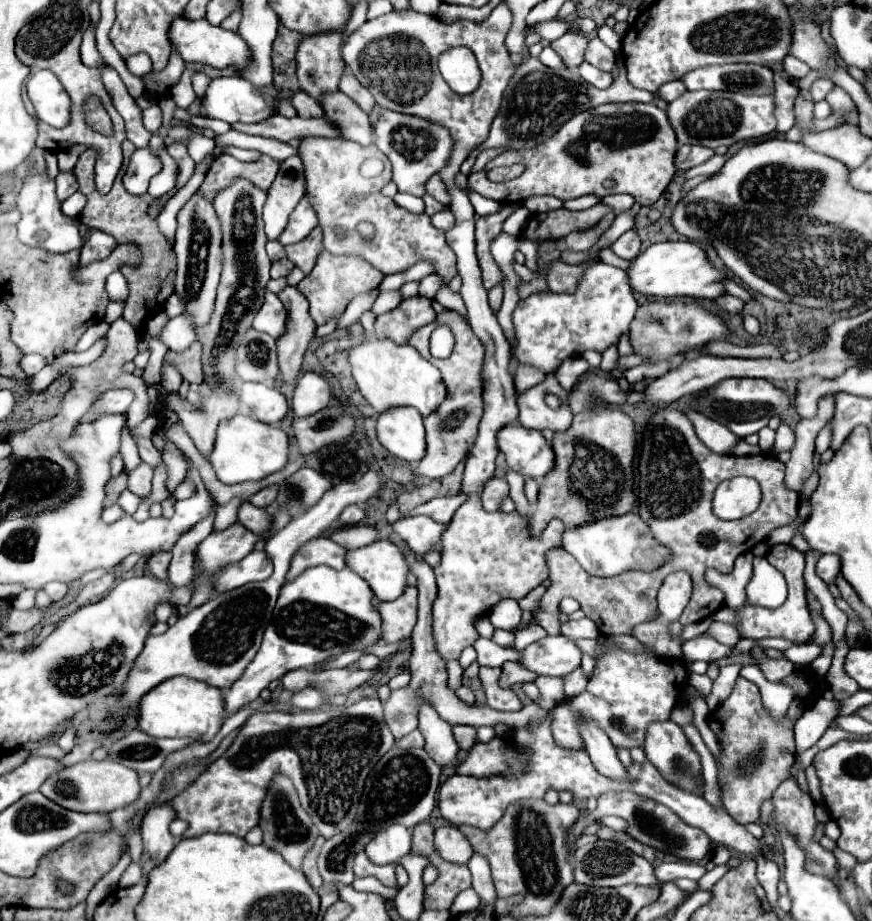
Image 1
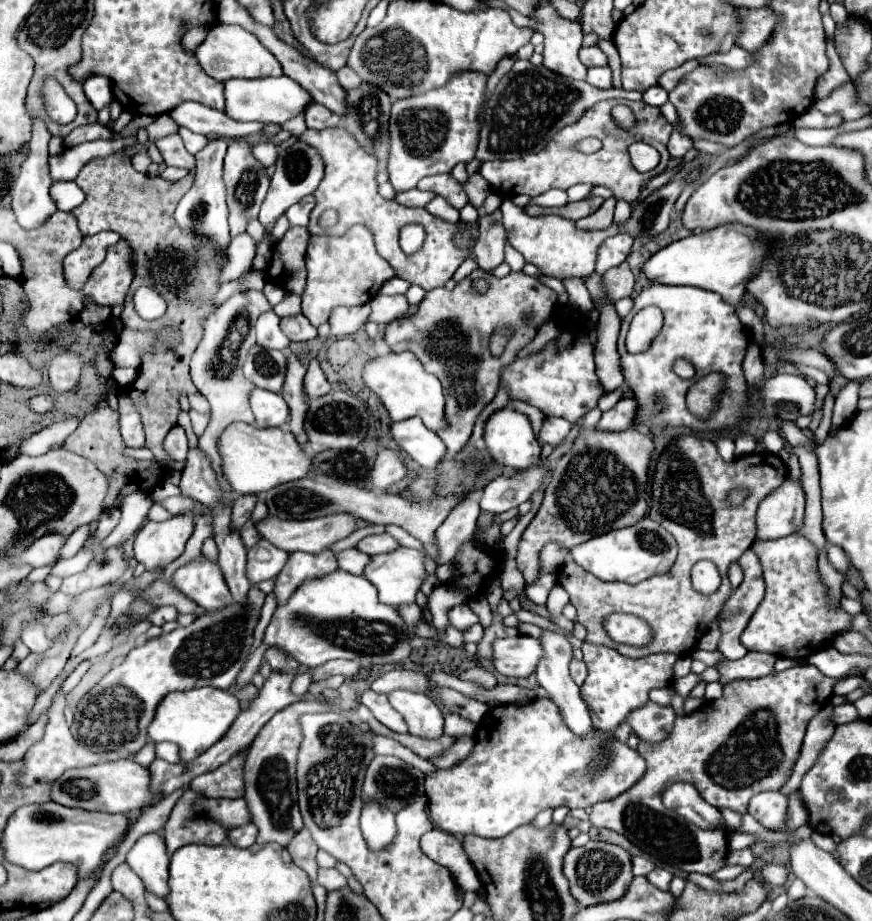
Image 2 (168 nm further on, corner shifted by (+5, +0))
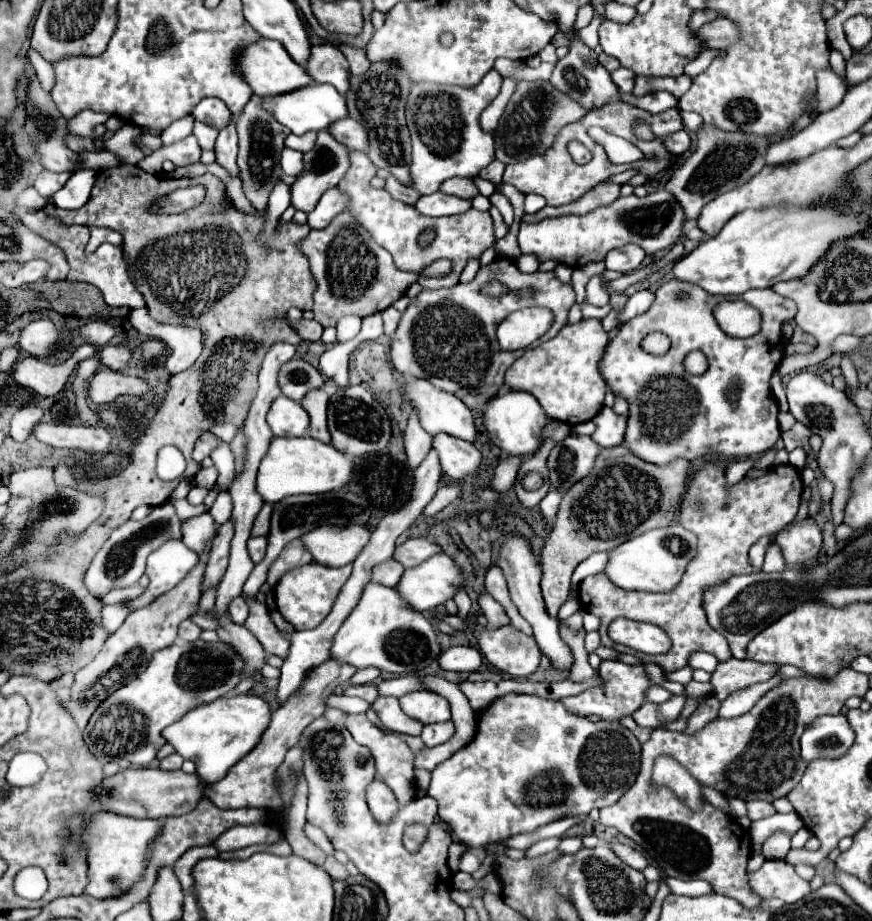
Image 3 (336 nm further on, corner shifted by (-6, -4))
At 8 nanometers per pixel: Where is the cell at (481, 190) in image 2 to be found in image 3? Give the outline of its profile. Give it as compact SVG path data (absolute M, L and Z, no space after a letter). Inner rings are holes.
M491 206L491 218L493 218L493 230L495 230L495 238L499 240L499 238L503 238L505 234L507 234L507 226L505 226L505 222L503 222L503 218L501 218L501 214L499 214L499 210L495 210L495 206Z

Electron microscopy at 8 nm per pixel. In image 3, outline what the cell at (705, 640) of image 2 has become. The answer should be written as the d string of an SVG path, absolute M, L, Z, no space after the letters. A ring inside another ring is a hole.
M731 658L727 662L719 662L715 672L711 674L713 696L717 696L719 700L725 700L729 694L737 690L743 690L747 686L773 678L775 670L777 670L775 664L751 662L747 658L745 660Z

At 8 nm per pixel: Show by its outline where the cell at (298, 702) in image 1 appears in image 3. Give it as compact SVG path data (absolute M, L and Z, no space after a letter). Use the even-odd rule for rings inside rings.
M363 668L363 670L357 670L357 674L351 678L351 684L367 684L367 682L373 682L379 674L381 674L379 668Z

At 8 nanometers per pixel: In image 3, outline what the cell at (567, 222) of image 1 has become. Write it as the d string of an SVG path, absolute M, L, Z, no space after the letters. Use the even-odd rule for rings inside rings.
M599 182L587 194L583 194L583 198L563 204L563 206L545 206L537 214L525 214L523 220L541 222L545 218L555 218L555 216L565 216L565 214L587 214L595 210L595 206L605 206L605 204L611 204L615 198L619 198L619 188L621 186L613 182Z

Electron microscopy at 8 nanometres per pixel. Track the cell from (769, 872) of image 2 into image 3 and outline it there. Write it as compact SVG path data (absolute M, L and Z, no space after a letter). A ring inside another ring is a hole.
M765 860L765 864L749 874L749 888L759 898L781 898L785 904L801 900L811 888L809 882L797 876L785 860Z

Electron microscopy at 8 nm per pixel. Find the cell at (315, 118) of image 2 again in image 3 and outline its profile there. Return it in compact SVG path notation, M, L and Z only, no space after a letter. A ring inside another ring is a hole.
M345 118L343 122L335 122L335 126L331 126L329 132L339 142L349 146L351 150L367 152L367 148L369 148L369 144L367 144L367 130L359 122L355 122L353 118Z

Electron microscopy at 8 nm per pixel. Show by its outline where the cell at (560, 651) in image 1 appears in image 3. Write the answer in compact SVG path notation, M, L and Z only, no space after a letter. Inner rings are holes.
M501 626L479 632L481 654L501 672L511 676L529 676L537 670L541 650L533 636L527 636L515 626Z

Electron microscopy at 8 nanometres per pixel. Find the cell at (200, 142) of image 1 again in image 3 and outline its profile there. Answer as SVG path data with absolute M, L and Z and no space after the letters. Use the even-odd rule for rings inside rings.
M195 120L193 134L195 134L195 138L199 140L199 146L201 146L203 150L211 150L211 148L213 148L215 138L217 138L217 130L213 130L211 126L205 126L203 122Z

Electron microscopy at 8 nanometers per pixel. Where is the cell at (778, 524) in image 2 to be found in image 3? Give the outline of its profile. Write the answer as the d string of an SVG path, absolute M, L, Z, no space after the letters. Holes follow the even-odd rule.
M799 520L789 524L777 534L777 542L787 566L799 566L803 562L811 562L821 552L821 530L813 520Z

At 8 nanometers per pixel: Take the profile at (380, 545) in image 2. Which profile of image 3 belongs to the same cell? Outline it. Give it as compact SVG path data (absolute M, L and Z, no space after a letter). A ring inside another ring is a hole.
M413 538L413 540L407 540L403 546L399 546L395 550L393 558L397 562L401 562L405 568L415 568L415 566L419 566L421 562L425 562L427 558L431 558L439 552L441 552L439 544L433 544L425 538Z

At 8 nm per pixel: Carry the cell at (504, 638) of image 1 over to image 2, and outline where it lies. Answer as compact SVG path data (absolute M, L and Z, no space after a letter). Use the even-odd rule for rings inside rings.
M480 623L474 624L468 630L462 632L465 643L474 642L478 644L483 636L484 636L484 629Z

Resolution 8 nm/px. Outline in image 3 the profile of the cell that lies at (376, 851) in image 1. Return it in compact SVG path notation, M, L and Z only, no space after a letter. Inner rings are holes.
M373 780L367 786L367 804L375 820L381 824L391 822L391 818L395 816L395 810L399 810L399 802L393 790L381 780Z

